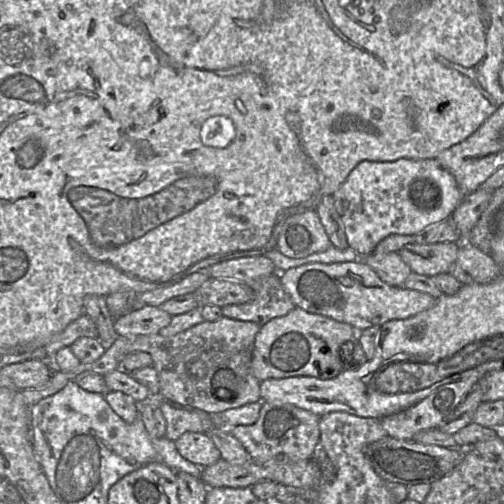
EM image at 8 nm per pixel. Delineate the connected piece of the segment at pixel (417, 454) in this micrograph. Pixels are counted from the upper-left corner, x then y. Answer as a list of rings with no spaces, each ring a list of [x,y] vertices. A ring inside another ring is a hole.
[[[387,435],[378,441],[365,445],[364,455],[383,480],[409,487],[420,483],[431,484],[447,475],[461,462],[466,449],[422,444],[414,440],[400,440]]]

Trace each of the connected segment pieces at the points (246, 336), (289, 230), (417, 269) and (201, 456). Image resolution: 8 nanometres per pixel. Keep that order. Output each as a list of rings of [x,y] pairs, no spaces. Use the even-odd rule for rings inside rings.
[[[222,316],[216,321],[203,321],[172,336],[137,335],[118,337],[97,360],[80,363],[70,371],[55,371],[50,380],[39,388],[21,391],[30,408],[40,400],[60,391],[68,382],[88,374],[106,373],[120,368],[121,361],[130,353],[147,352],[151,355],[159,380],[159,393],[175,405],[200,409],[210,414],[223,413],[249,403],[261,402],[260,383],[252,374],[251,361],[254,341],[260,330],[258,324]]]
[[[315,209],[290,216],[281,228],[276,249],[290,258],[325,251],[331,242]]]
[[[460,242],[408,244],[397,253],[412,272],[433,277],[441,273],[450,273],[459,248]]]
[[[185,432],[174,441],[178,453],[187,461],[202,467],[220,459],[220,452],[206,433]]]

